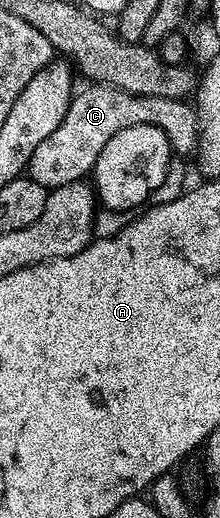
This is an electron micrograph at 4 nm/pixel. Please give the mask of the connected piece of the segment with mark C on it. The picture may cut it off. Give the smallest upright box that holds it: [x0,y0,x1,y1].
[27,83,197,190]

